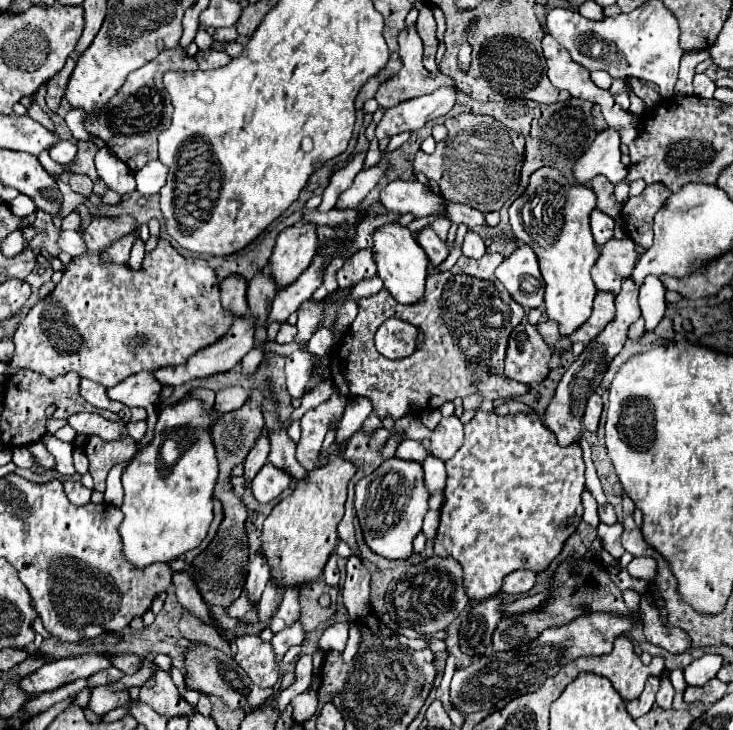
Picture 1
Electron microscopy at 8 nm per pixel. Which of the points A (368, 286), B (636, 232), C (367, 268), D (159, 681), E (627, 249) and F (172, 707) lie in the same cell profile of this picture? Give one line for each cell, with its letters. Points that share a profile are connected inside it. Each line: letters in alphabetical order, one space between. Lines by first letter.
A
B
C
D F
E

